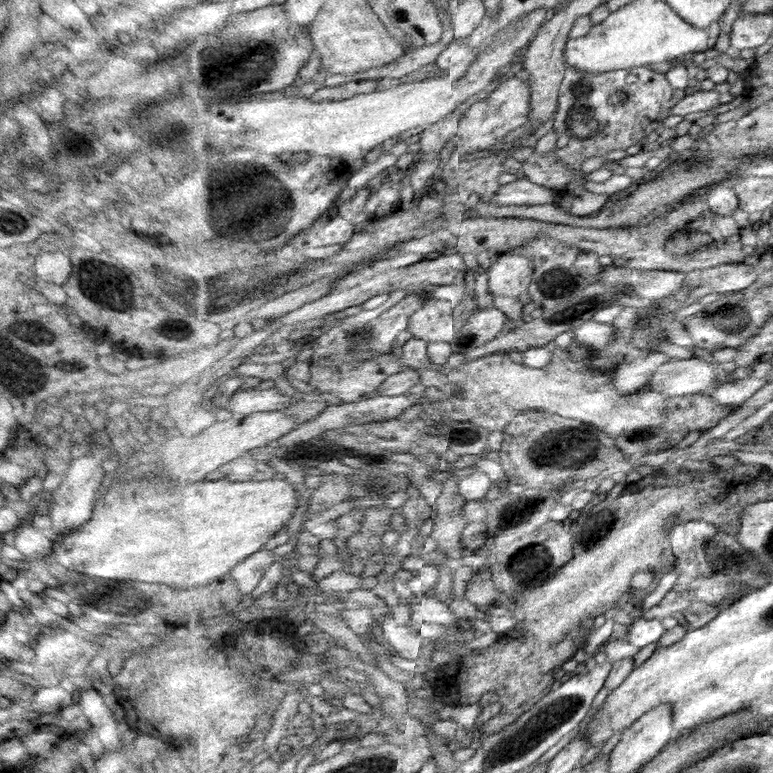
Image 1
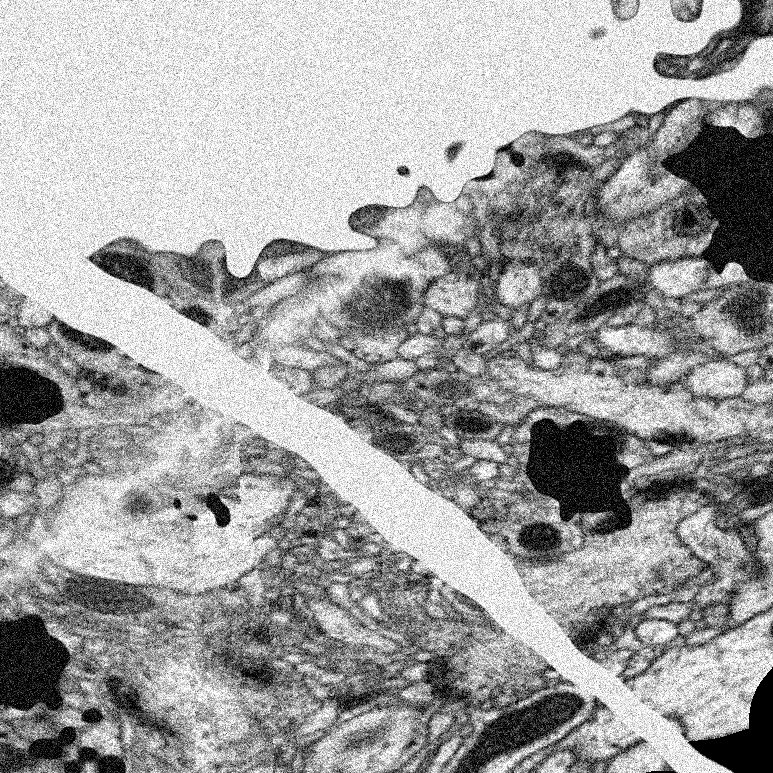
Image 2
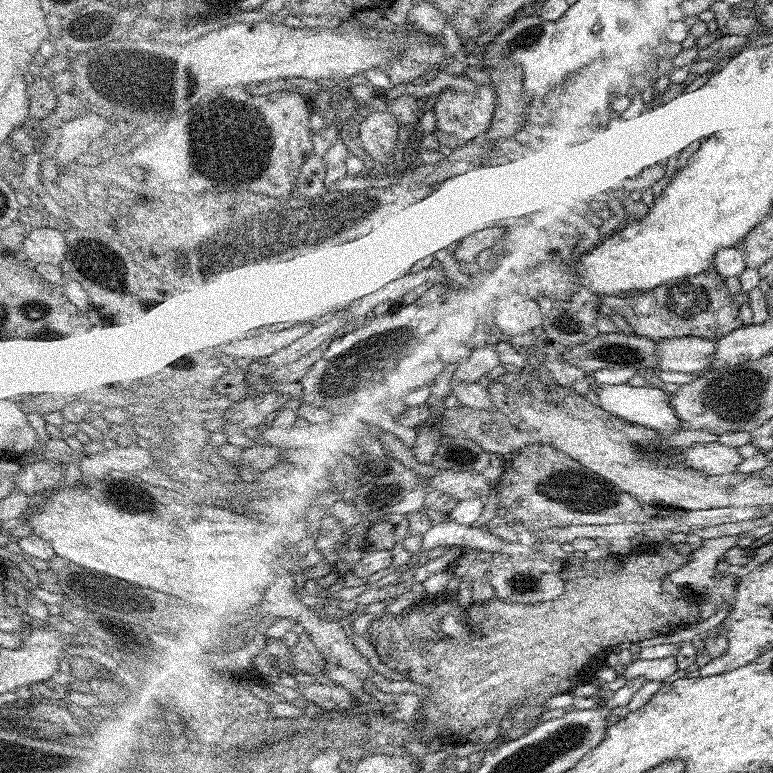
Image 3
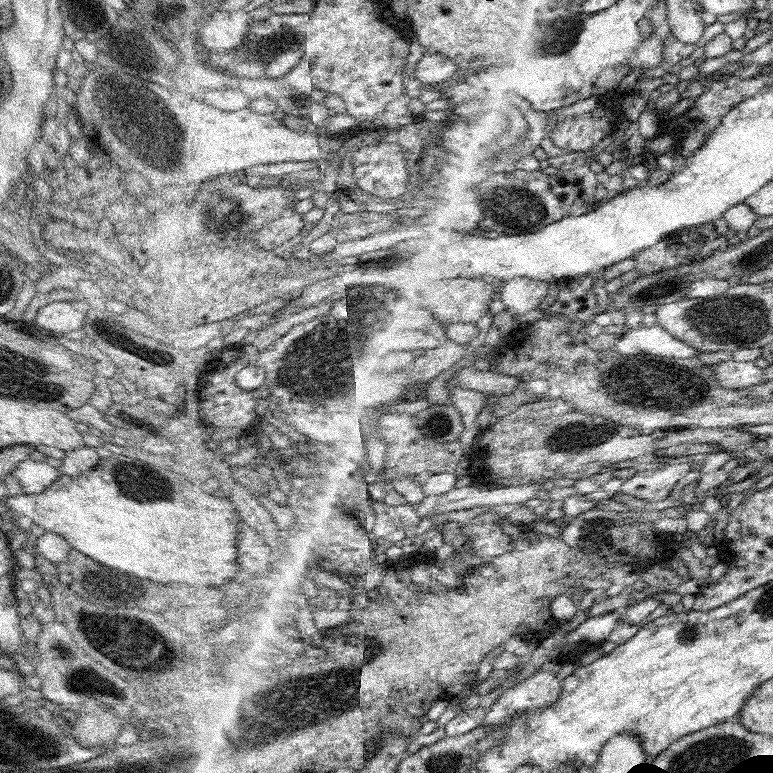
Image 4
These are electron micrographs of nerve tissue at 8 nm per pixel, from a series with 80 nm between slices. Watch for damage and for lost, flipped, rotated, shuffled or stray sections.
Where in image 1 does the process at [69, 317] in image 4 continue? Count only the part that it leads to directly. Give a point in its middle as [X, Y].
[51, 267]

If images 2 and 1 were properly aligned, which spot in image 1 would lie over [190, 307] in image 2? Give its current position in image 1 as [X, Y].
[172, 323]

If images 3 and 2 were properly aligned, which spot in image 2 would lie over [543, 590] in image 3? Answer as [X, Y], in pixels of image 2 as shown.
[555, 542]

